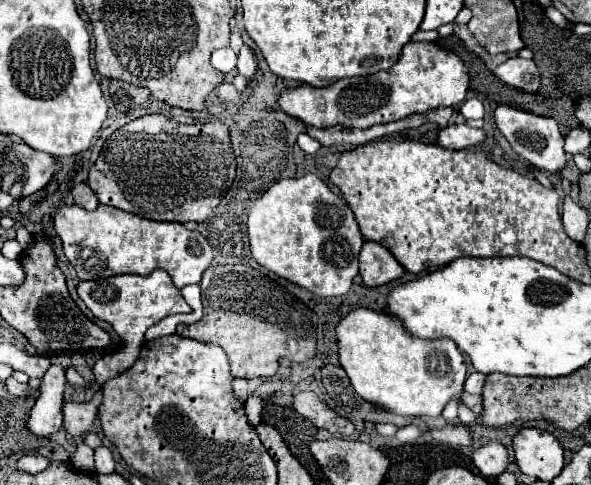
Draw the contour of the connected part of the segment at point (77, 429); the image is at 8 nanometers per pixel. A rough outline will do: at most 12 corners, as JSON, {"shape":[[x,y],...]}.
{"shape":[[100,400],[64,404],[64,428],[76,438],[96,420]]}

